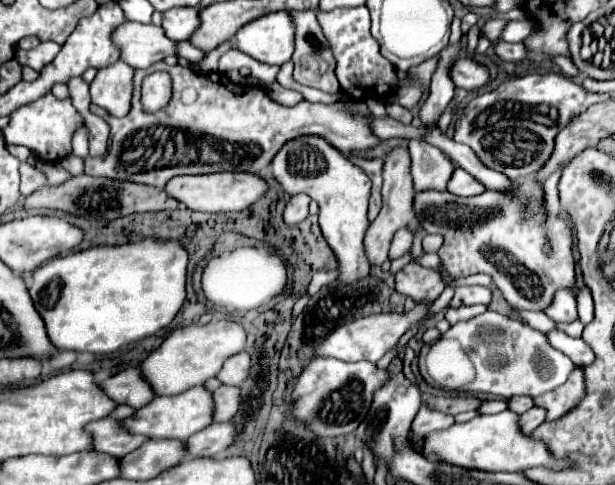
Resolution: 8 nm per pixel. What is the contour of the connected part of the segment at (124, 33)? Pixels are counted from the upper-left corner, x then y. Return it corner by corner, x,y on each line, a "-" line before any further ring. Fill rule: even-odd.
124,23
114,31
112,39
120,47
122,61
136,69
146,69
158,61
164,61
168,55
176,55
176,49
178,57
186,57
190,63
198,63
206,57
206,53
190,41
170,41
158,25

